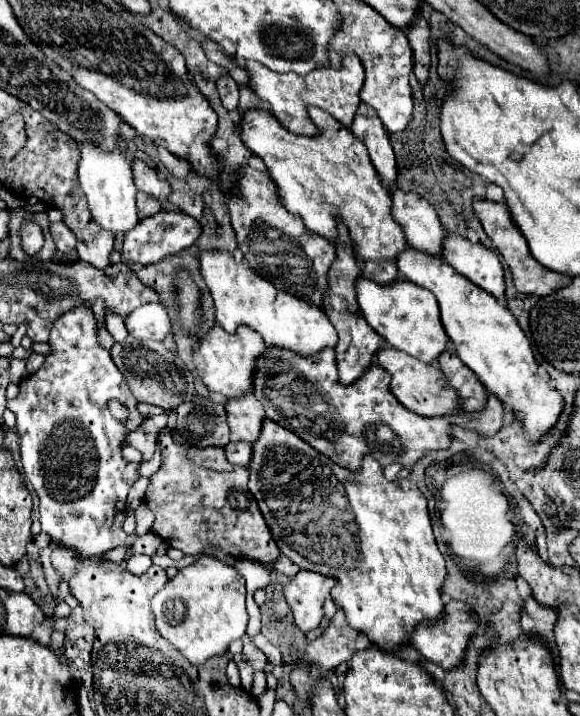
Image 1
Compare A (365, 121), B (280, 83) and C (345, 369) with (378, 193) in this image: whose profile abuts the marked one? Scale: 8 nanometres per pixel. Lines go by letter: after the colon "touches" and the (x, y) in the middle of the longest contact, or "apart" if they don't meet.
A: touches (369, 157)
B: touches (311, 120)
C: touches (351, 242)

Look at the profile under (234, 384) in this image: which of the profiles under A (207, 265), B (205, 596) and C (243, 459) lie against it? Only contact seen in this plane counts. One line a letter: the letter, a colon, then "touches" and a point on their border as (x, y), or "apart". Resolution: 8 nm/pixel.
A: touches (245, 326)
B: apart
C: apart

